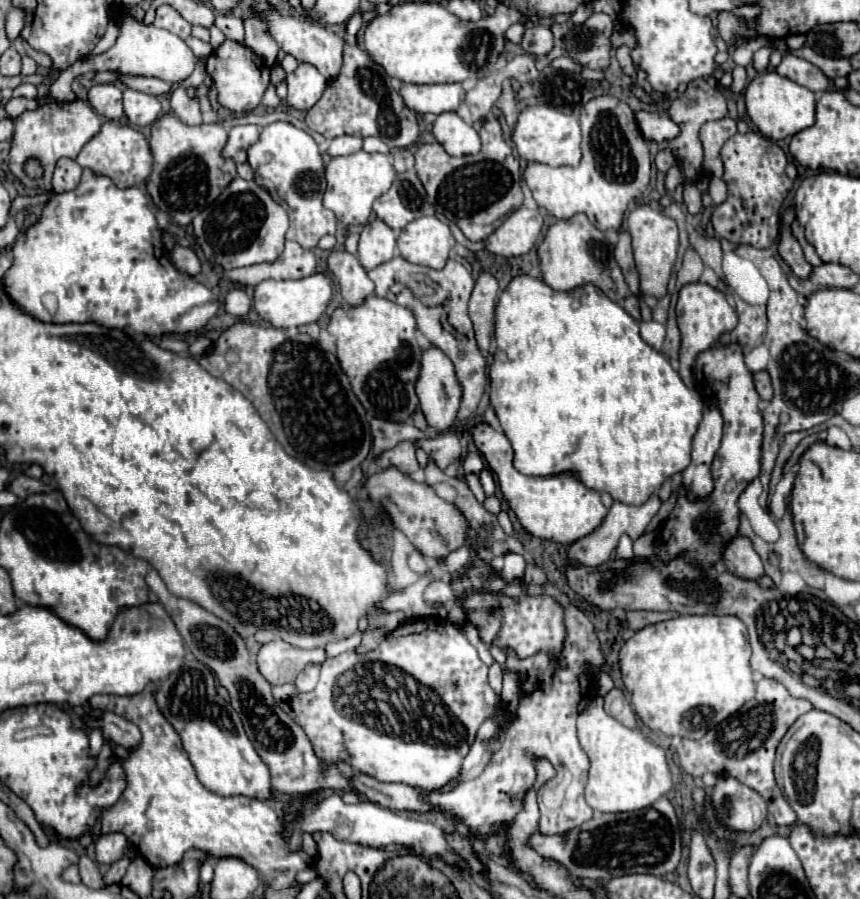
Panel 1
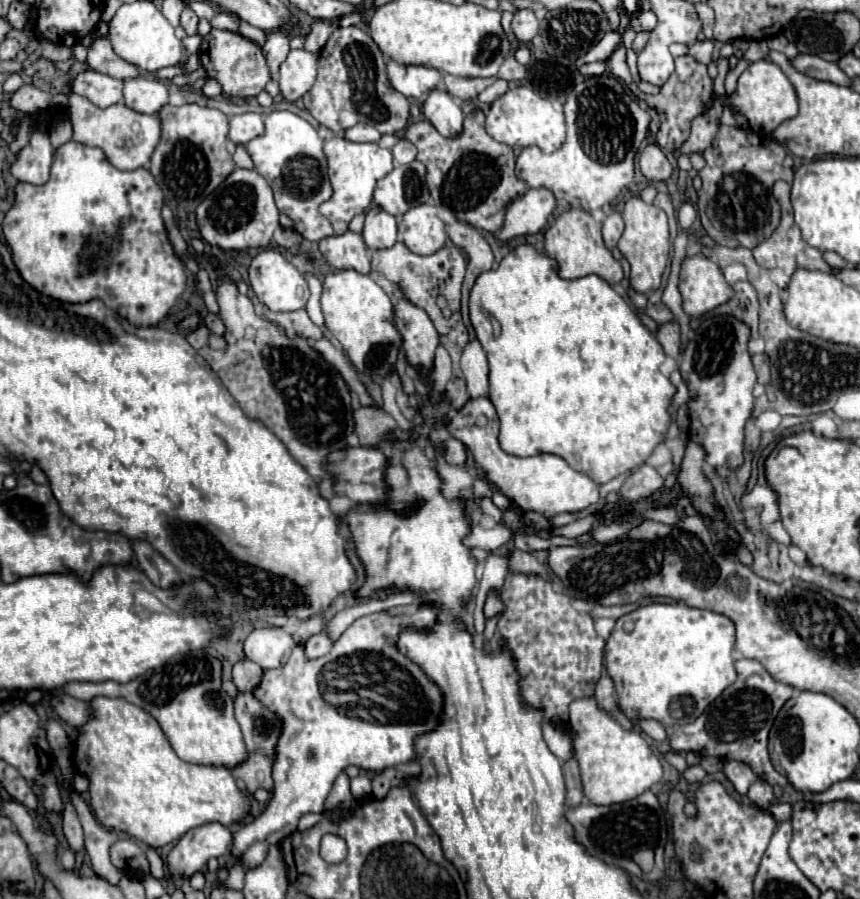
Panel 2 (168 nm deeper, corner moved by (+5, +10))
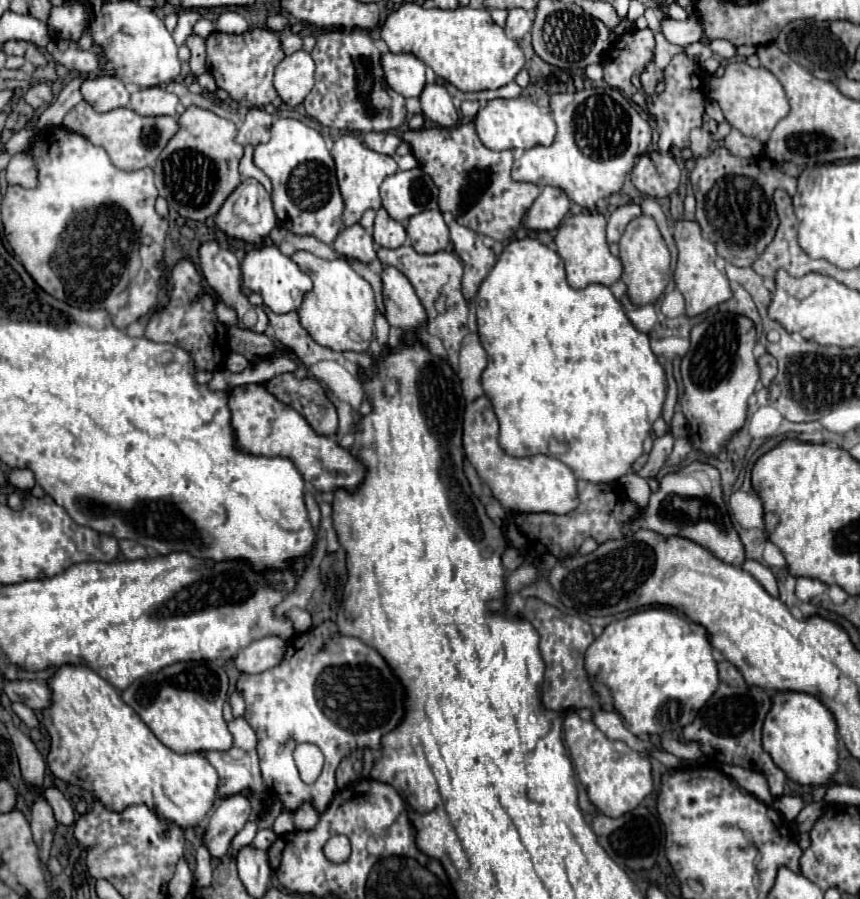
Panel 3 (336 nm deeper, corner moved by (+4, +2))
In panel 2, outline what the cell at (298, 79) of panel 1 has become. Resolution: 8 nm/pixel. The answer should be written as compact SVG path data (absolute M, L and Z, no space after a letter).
M294 49L280 65L280 93L286 101L296 101L308 93L316 81L318 57L306 49Z

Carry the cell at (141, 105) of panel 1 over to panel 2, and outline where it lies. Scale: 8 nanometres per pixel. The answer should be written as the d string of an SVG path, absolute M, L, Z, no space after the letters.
M136 77L124 83L124 103L144 115L154 115L168 103L168 89L156 79Z

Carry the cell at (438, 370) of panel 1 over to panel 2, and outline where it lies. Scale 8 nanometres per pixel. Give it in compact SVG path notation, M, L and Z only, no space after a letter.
M396 291L398 305L394 307L394 323L400 329L404 337L404 353L408 363L416 369L418 377L426 381L426 387L432 389L432 369L434 369L434 355L440 345L438 341L438 331L434 329L430 317L402 299L402 293Z

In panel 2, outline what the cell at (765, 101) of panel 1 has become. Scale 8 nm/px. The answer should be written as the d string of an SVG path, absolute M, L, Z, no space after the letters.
M756 61L750 63L748 69L738 77L738 85L734 95L728 97L728 105L746 115L752 129L756 131L764 131L764 133L772 133L782 121L792 119L798 115L798 97L796 97L796 89L790 83L790 79L786 77L786 73L772 61Z

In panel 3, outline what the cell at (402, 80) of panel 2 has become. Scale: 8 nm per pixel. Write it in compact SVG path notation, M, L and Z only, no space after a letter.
M383 53L381 65L385 81L403 97L419 97L425 87L425 65L411 53Z

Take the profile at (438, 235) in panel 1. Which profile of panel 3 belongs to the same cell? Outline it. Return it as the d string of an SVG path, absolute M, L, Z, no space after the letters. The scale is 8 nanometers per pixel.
M425 211L411 217L407 223L407 235L417 253L437 253L449 247L449 229L441 211Z

